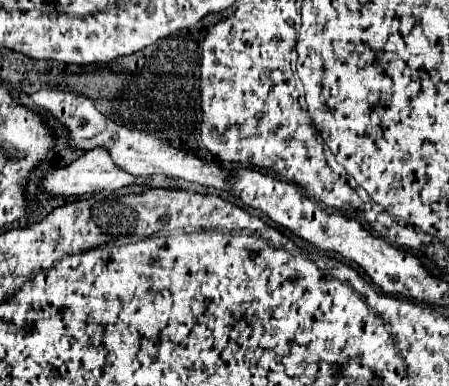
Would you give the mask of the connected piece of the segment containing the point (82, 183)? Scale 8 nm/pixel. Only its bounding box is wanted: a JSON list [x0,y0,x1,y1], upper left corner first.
[44,147,136,195]

